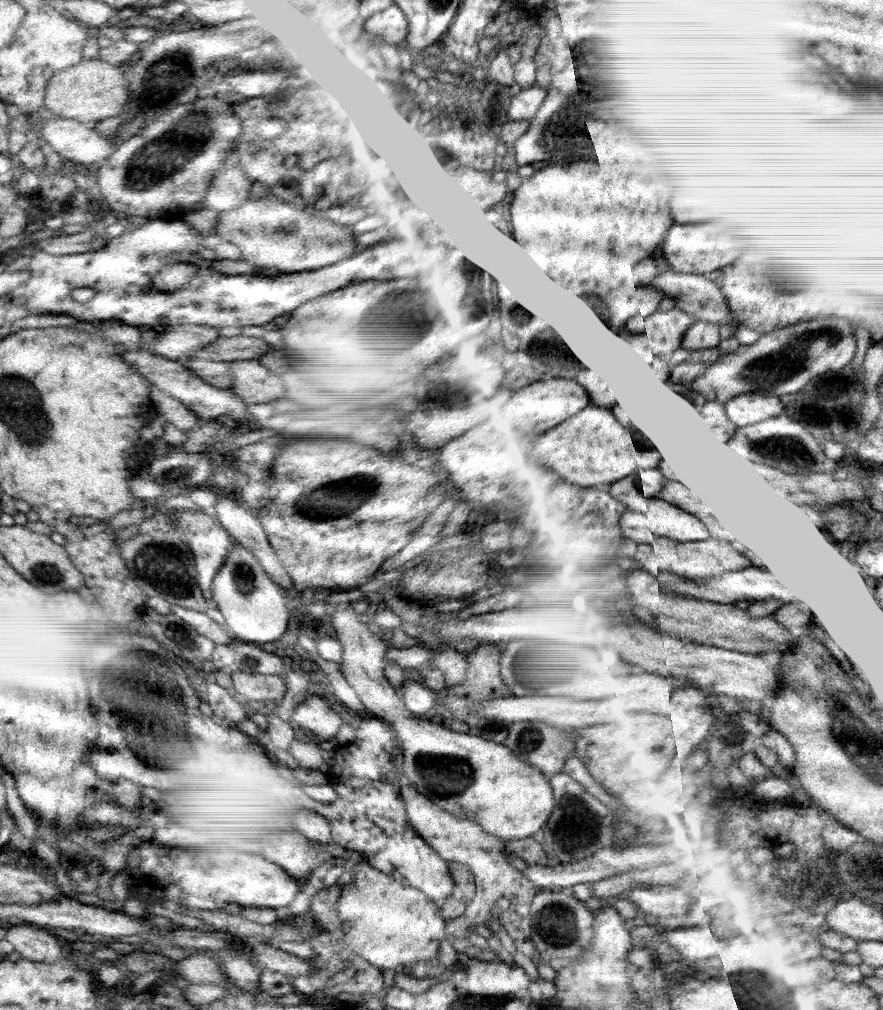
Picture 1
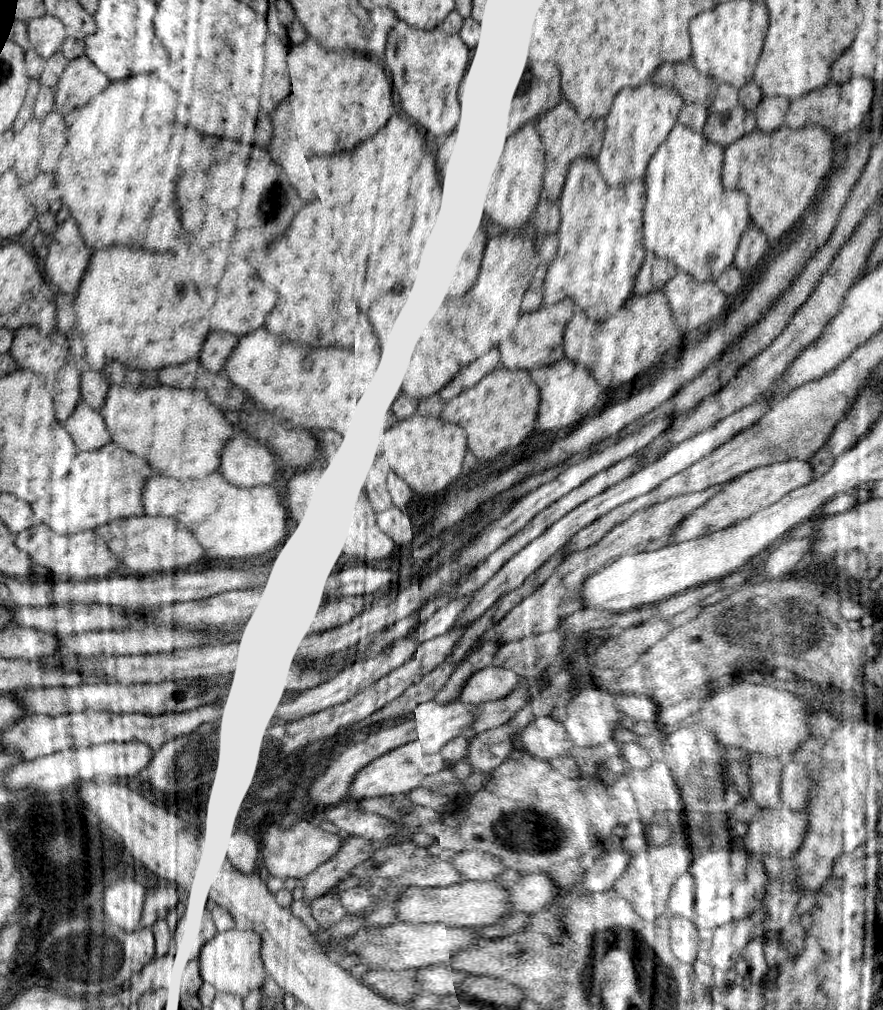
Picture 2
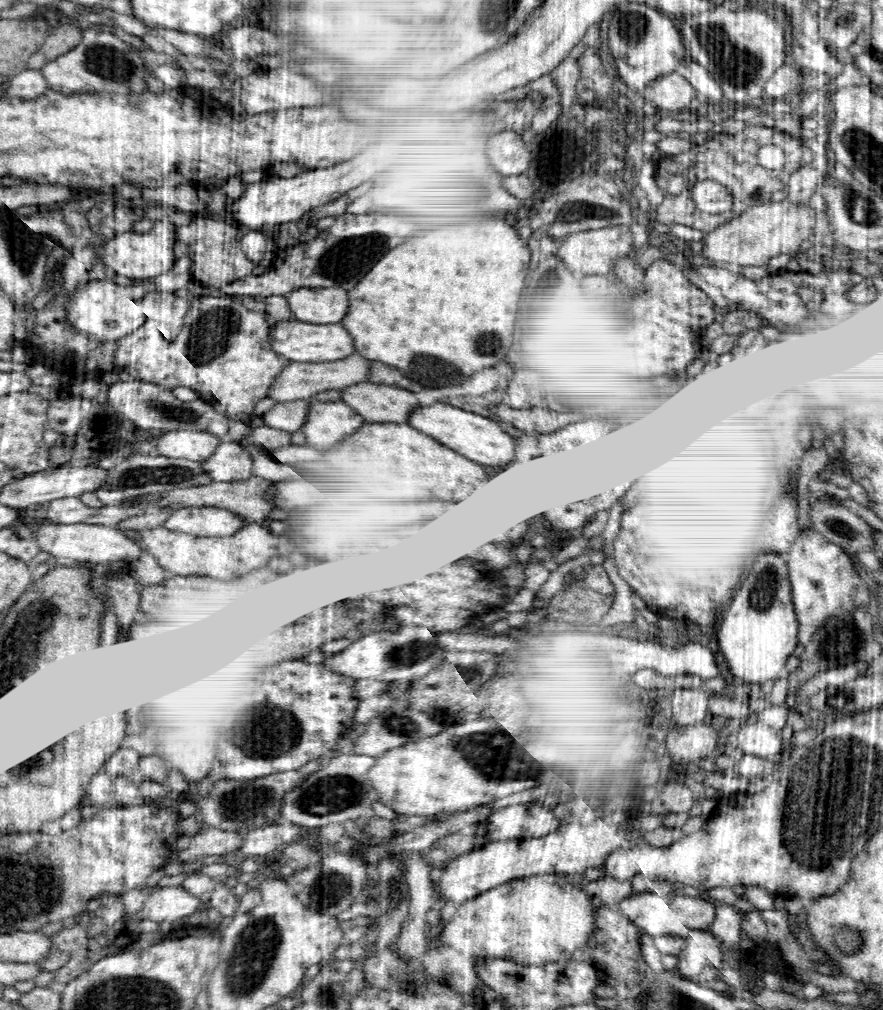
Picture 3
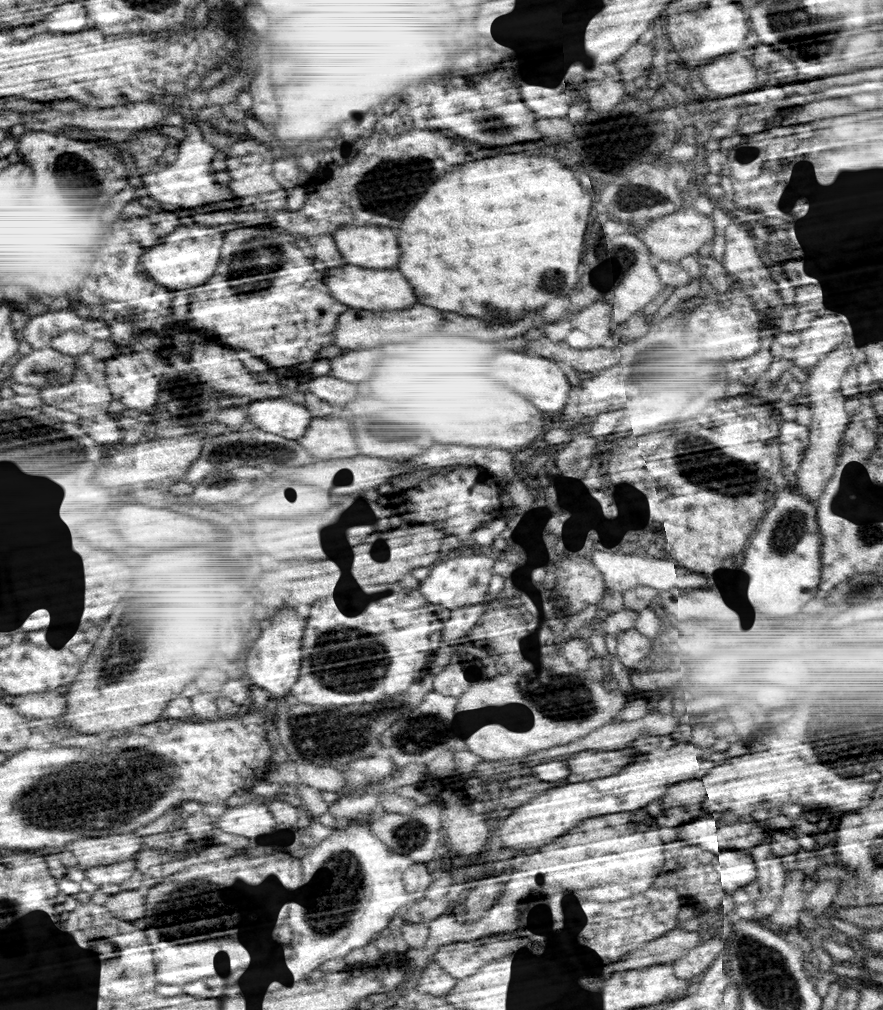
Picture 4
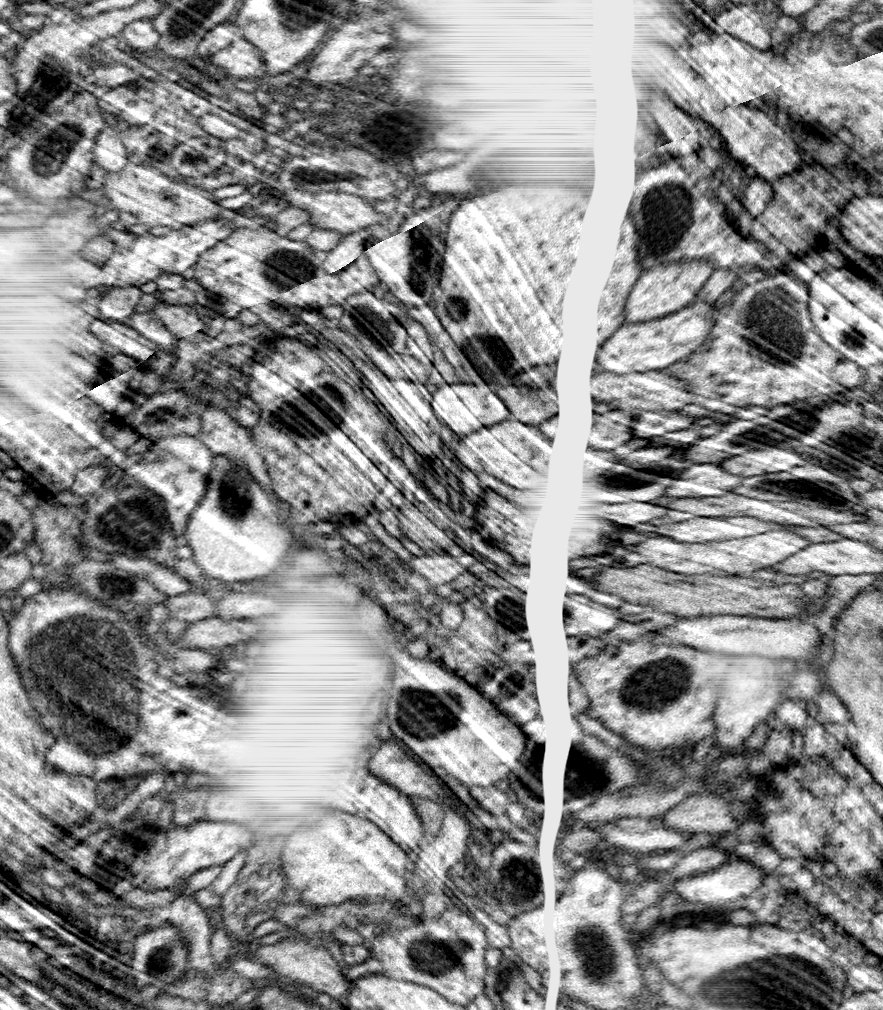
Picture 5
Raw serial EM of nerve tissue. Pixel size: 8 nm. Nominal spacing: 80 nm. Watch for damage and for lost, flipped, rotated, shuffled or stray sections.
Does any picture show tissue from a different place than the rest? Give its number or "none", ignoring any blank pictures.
2

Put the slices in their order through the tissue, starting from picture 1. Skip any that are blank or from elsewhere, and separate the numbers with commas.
1, 5, 3, 4

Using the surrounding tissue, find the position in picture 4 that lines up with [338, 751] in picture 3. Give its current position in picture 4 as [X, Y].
[417, 686]

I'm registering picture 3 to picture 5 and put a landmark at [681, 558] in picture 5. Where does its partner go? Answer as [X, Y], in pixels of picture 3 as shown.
[233, 557]

